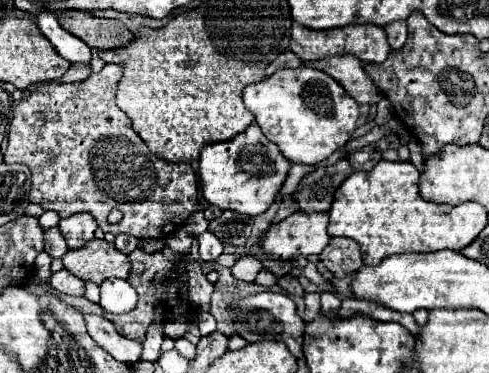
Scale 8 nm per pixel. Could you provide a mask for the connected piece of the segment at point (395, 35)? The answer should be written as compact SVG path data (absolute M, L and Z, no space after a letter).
M391 22L389 26L385 26L385 32L387 32L387 38L389 38L389 46L393 50L401 48L407 40L407 24L405 22Z

